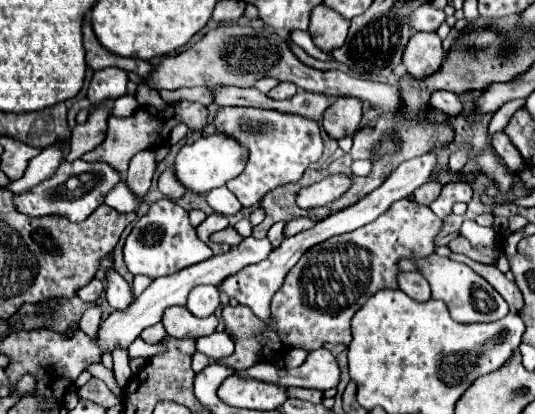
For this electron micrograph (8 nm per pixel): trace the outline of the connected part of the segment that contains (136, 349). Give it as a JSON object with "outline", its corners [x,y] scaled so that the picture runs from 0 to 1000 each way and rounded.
{"outline":[[[254,816],[243,836],[239,836],[239,850],[243,850],[243,865],[250,860],[265,860],[265,865],[280,865],[292,855],[292,850],[307,850],[308,838],[303,831],[292,831],[277,836],[277,826],[269,826],[265,816]]]}

